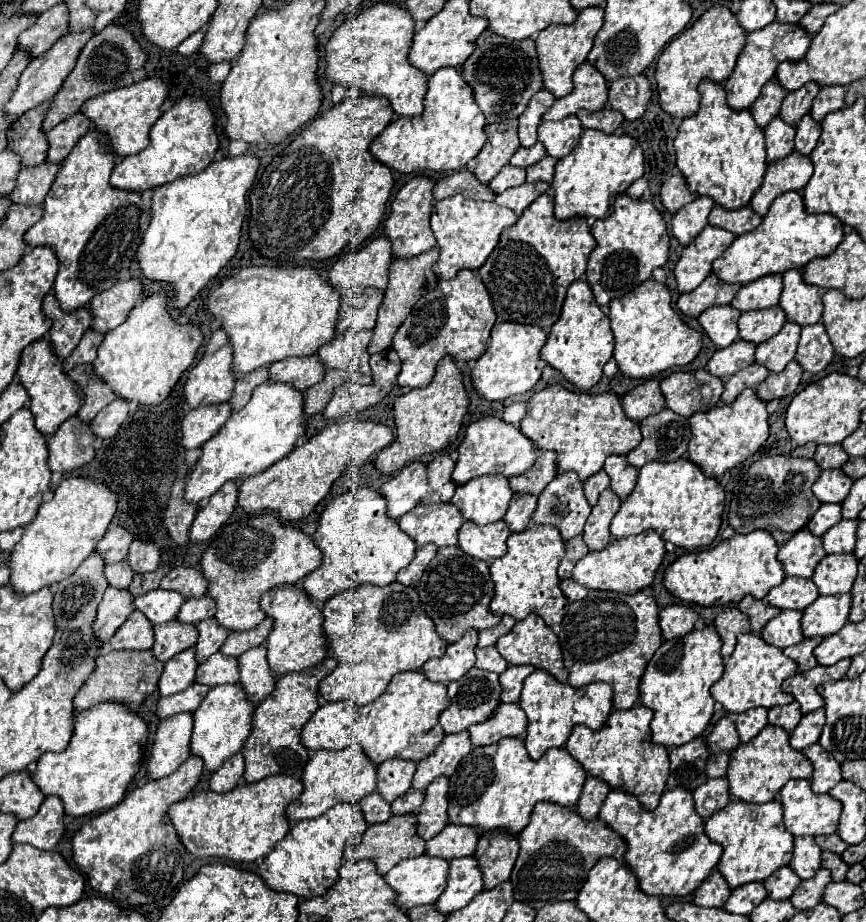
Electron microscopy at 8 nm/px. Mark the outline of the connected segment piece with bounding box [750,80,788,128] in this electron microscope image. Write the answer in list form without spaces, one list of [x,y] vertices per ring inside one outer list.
[[[770,80],[768,84],[764,84],[760,96],[750,106],[750,114],[754,116],[754,120],[756,120],[756,124],[760,128],[766,128],[770,124],[770,120],[778,116],[780,104],[782,104],[782,100],[784,100],[786,94],[788,92],[776,80]]]

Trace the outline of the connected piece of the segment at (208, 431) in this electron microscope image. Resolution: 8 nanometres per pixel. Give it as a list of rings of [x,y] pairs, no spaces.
[[[212,404],[206,408],[196,408],[182,418],[182,448],[200,448],[206,440],[210,440],[230,418],[230,404]]]

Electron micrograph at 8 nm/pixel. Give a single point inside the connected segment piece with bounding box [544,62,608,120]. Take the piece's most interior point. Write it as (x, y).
(590, 91)

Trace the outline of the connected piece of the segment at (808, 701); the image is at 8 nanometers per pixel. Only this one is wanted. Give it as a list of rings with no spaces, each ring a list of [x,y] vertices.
[[[840,660],[834,666],[816,666],[810,672],[798,672],[796,676],[792,676],[786,682],[786,692],[790,692],[794,696],[794,700],[800,704],[802,714],[814,712],[818,708],[822,708],[822,696],[818,696],[816,688],[822,682],[836,682],[842,680],[846,670],[850,666],[850,660]]]

